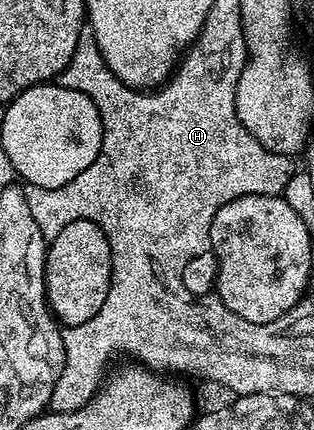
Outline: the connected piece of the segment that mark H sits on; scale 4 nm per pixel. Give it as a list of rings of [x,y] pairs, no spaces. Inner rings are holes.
[[[211,18],[211,38],[199,50],[207,50],[207,58],[211,58],[211,86],[170,86],[166,81],[150,92],[124,86],[104,65],[90,32],[79,35],[73,60],[62,72],[62,85],[84,93],[96,106],[103,125],[102,153],[85,168],[83,178],[75,186],[66,183],[67,190],[59,187],[55,198],[27,198],[27,204],[36,227],[46,236],[54,236],[73,221],[92,221],[99,226],[111,249],[111,282],[101,305],[103,314],[97,312],[87,323],[62,331],[63,371],[51,393],[50,405],[56,414],[83,409],[104,381],[103,369],[111,354],[132,354],[132,359],[141,360],[147,346],[163,346],[163,342],[187,342],[187,346],[203,346],[207,350],[211,346],[211,318],[207,318],[207,326],[195,326],[199,310],[183,306],[183,302],[192,299],[183,287],[185,264],[193,256],[208,253],[213,216],[221,207],[238,198],[282,195],[291,179],[292,159],[283,156],[277,160],[276,155],[248,135],[235,115],[235,88],[248,60],[240,25],[227,18],[227,26],[223,26],[223,18],[219,22]]]

